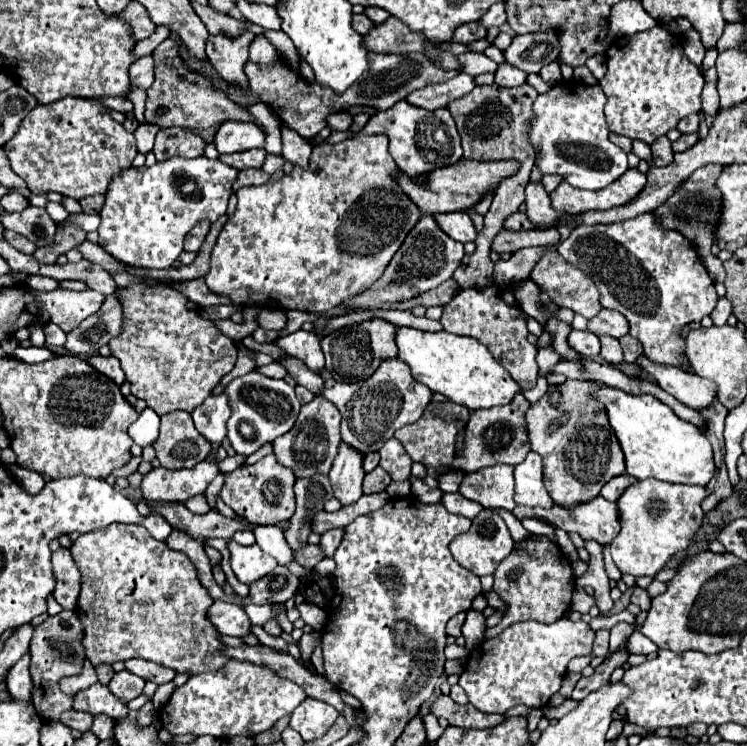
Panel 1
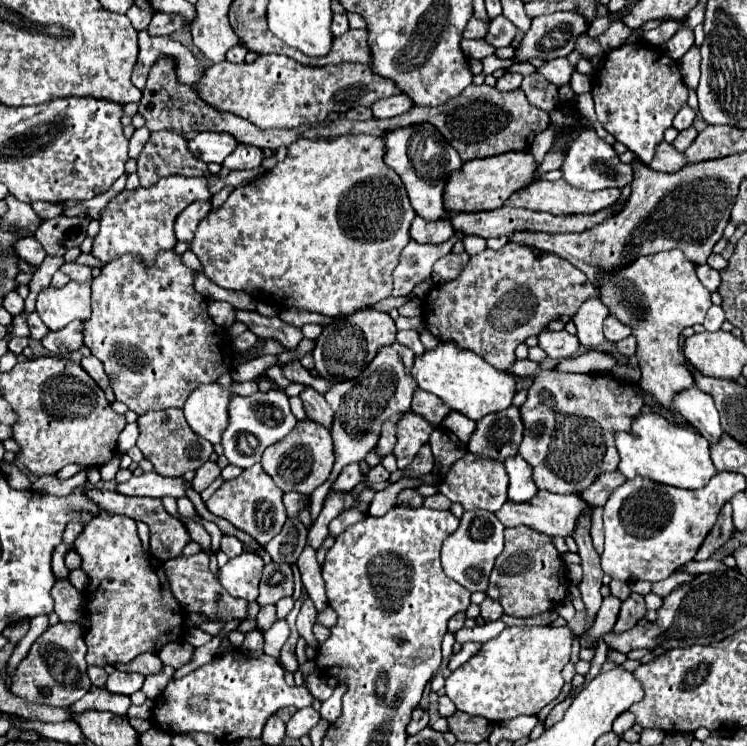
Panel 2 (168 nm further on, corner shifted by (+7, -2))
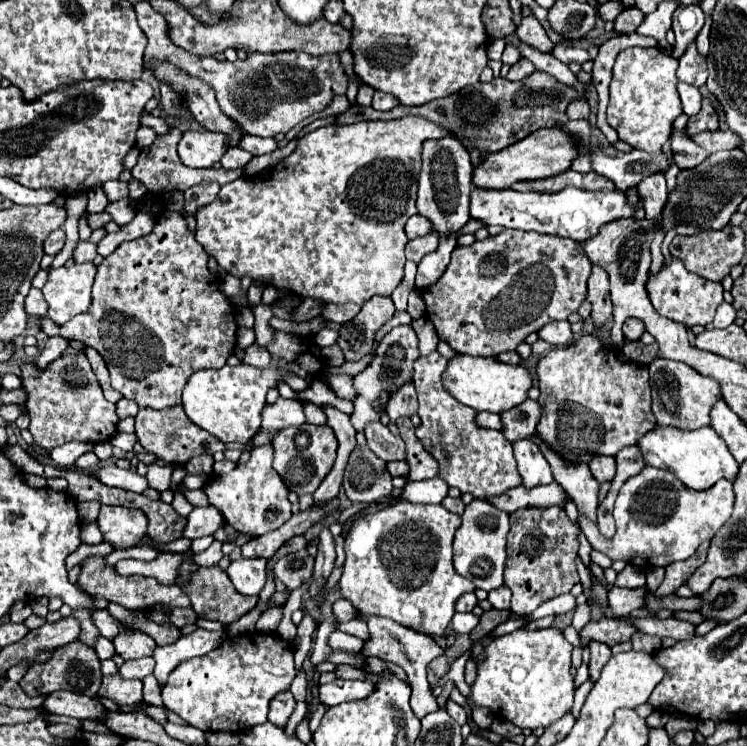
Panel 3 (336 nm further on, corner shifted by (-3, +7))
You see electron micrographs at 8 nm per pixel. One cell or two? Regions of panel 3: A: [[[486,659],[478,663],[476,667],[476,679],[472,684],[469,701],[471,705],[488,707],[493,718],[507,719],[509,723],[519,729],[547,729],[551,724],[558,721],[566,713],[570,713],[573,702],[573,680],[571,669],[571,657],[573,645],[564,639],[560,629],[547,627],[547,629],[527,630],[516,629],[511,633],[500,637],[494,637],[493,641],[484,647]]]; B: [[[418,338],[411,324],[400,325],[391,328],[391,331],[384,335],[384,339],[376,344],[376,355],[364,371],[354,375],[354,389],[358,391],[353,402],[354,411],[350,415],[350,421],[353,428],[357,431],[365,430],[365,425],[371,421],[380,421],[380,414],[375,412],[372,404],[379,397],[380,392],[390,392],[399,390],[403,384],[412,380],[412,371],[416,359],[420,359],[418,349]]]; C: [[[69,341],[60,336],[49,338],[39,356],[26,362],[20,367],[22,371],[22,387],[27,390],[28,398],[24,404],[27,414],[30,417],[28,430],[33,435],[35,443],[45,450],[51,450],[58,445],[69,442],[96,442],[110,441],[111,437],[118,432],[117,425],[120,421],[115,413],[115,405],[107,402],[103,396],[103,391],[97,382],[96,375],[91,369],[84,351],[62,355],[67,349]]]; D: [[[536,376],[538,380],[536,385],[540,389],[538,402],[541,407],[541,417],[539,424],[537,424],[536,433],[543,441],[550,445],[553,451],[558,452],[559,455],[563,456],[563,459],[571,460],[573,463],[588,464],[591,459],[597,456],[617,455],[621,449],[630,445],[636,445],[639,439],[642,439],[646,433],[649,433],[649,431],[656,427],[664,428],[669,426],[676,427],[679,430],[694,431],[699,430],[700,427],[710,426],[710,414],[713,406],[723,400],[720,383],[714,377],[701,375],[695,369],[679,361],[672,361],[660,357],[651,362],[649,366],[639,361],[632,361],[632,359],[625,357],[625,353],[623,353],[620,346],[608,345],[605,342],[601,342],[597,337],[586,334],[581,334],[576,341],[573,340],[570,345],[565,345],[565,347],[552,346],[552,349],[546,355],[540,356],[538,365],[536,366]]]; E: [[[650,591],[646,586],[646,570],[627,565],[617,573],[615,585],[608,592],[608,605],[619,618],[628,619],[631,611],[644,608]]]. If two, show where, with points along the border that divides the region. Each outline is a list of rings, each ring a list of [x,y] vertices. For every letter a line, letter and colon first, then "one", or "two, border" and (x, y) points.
A: one
B: one
C: two, border (62, 356), (55, 358), (39, 372), (32, 362)
D: two, border (648, 366), (651, 412), (656, 426)
E: two, border (613, 586), (632, 588), (645, 586)

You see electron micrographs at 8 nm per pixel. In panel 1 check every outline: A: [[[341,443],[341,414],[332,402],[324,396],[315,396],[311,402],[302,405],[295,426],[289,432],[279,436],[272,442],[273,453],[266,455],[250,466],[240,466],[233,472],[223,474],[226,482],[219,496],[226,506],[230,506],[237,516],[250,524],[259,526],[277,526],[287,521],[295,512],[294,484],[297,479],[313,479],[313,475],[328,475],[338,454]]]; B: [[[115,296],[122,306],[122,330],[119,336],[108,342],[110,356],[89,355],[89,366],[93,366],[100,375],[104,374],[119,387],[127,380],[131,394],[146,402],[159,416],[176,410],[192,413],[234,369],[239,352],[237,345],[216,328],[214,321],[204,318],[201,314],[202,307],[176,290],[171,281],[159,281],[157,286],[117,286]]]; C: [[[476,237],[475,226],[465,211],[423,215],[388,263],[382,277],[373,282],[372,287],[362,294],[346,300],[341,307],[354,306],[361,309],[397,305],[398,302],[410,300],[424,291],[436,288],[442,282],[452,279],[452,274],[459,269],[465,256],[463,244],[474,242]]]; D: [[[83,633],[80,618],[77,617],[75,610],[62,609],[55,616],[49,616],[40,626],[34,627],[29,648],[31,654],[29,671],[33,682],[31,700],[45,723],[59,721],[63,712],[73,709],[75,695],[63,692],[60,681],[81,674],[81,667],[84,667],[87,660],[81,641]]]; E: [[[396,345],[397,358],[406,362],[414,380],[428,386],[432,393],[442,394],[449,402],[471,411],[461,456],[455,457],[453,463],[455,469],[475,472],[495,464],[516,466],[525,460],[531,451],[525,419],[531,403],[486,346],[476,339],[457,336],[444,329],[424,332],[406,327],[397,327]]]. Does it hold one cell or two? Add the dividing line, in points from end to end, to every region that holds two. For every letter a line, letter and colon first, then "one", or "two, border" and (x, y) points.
A: two, border (273, 452), (275, 459), (286, 466), (296, 479)
B: two, border (110, 355), (119, 362), (119, 366), (126, 379)
C: two, border (432, 215), (431, 217), (435, 223), (447, 235), (462, 245)
D: one
E: two, border (520, 393), (508, 403), (471, 411)

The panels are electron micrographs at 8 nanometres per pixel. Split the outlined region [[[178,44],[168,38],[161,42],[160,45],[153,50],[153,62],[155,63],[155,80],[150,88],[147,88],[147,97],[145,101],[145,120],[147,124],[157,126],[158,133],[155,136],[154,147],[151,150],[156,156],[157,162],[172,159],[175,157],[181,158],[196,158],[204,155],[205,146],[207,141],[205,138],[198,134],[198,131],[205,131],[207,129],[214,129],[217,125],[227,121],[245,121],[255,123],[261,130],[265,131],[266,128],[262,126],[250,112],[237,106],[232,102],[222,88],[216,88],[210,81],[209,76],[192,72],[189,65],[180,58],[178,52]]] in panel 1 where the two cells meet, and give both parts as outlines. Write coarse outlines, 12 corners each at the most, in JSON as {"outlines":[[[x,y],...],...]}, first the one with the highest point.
{"outlines":[[[168,38],[153,50],[145,120],[158,129],[262,126]],[[179,126],[158,129],[157,162],[204,155],[207,141]]]}

